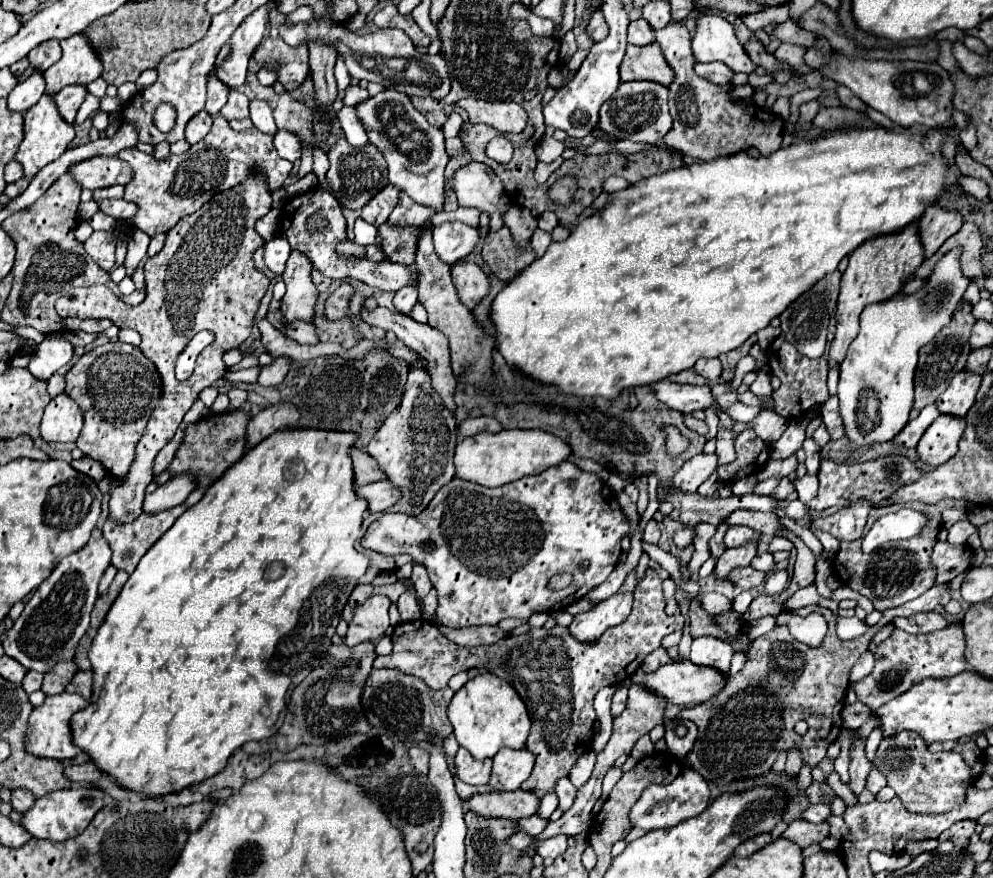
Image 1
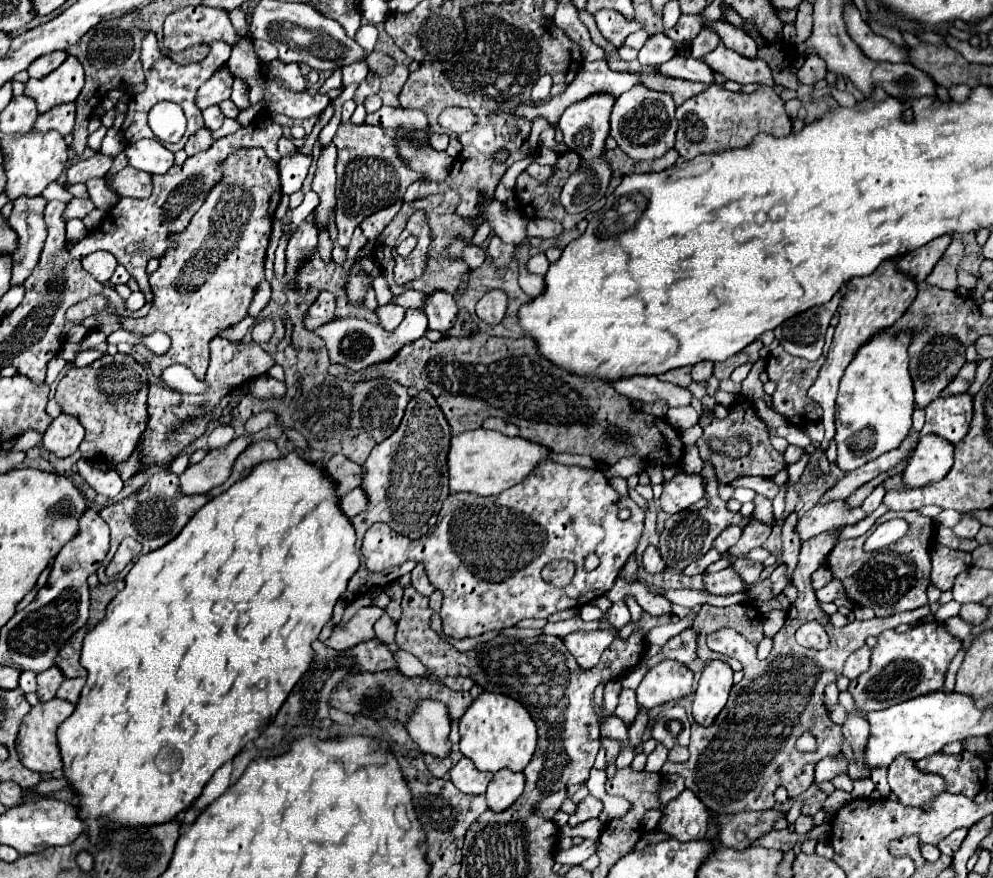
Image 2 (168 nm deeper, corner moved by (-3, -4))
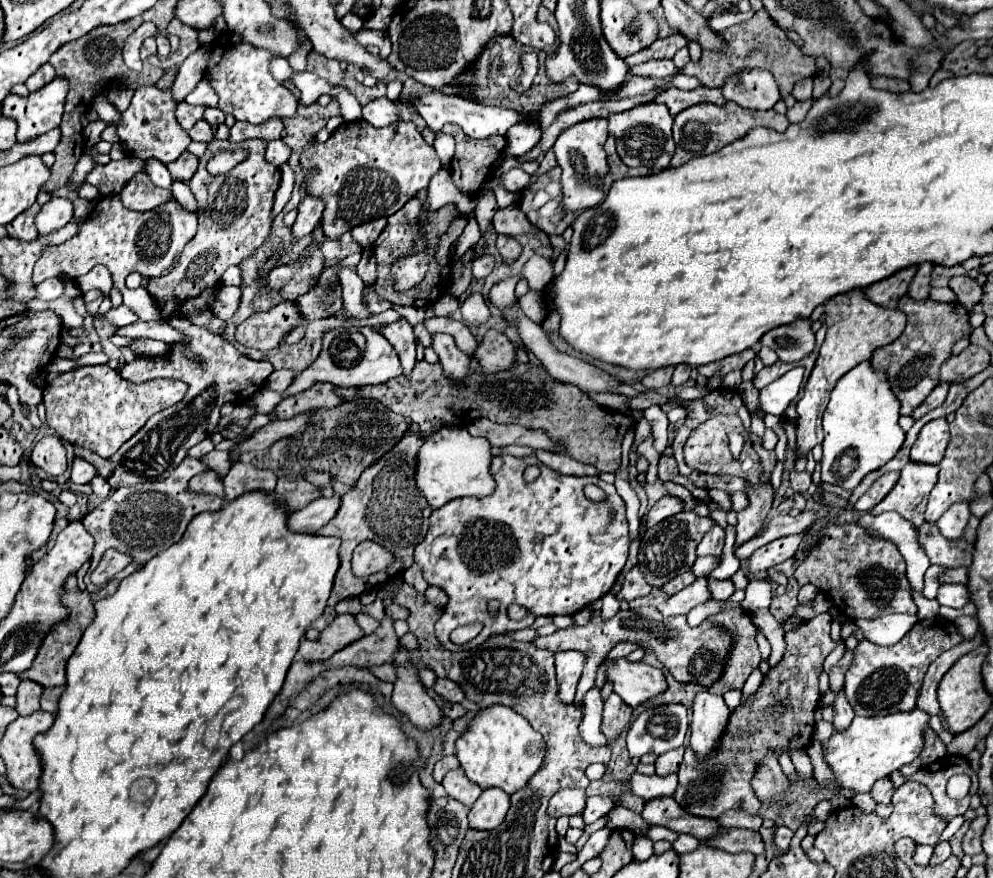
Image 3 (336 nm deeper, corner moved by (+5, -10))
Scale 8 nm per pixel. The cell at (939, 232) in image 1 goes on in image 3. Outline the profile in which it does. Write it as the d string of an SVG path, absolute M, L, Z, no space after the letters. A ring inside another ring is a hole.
M908 266L906 270L900 270L868 288L864 288L864 296L868 296L872 302L886 306L886 308L896 308L900 296L904 296L908 292L908 286L912 282L912 278L916 276L918 266Z

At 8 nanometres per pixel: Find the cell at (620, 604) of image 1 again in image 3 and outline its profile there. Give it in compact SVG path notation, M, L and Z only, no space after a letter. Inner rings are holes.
M574 650L556 652L556 678L558 678L560 698L564 702L574 700L574 692L576 692L584 662L586 662L584 652L574 652Z

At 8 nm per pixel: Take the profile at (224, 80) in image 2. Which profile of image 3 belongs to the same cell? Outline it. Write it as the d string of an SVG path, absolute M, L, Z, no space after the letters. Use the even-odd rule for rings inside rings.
M180 102L178 108L176 108L176 116L180 120L180 126L186 128L186 130L190 130L202 118L204 110L206 110L206 106L192 106L192 104Z

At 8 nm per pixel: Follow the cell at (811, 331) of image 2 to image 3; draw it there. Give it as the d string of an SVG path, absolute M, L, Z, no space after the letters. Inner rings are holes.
M798 318L788 326L778 326L766 332L762 346L772 348L782 362L800 362L814 350L814 332L810 318Z

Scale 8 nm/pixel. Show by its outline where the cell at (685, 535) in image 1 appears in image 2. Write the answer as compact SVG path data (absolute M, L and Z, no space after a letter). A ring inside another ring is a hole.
M710 504L702 510L684 510L684 512L676 512L672 516L666 518L664 522L664 530L660 534L658 540L658 550L660 556L664 558L668 568L678 568L684 570L688 564L692 564L694 560L698 560L700 556L704 556L710 548L712 542L716 540L716 536L730 524L736 526L746 526L750 518L742 518L740 516L740 524L738 524L738 512L730 512L726 504Z

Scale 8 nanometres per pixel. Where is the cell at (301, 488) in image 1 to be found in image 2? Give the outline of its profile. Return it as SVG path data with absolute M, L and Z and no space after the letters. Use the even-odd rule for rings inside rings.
M296 452L280 460L258 464L250 476L202 506L188 526L184 526L182 534L178 534L178 538L174 538L168 546L138 558L126 576L124 590L112 598L104 618L84 638L80 664L88 672L88 680L80 692L80 700L72 716L64 720L56 732L64 762L64 778L80 798L80 814L84 814L84 822L88 822L84 828L90 842L100 842L100 830L104 830L104 822L116 822L116 826L148 826L156 822L170 822L202 794L206 782L224 762L232 760L246 742L252 742L260 736L260 730L264 730L270 718L276 716L294 684L308 670L312 662L310 644L318 638L324 624L330 622L332 608L346 590L346 584L358 566L360 560L356 554L356 532L350 520L338 508L336 484L324 474L324 470L304 462ZM260 680L266 680L262 690L256 688Z

